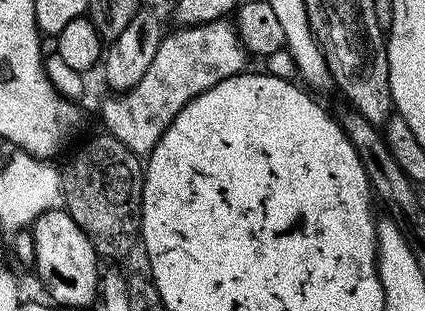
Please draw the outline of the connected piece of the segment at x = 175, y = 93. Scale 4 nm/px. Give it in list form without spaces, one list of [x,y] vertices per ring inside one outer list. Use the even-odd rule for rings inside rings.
[[[221,19],[177,28],[177,33],[169,32],[154,55],[154,63],[142,79],[132,89],[108,95],[100,109],[107,132],[121,141],[129,151],[137,155],[147,155],[158,143],[160,136],[170,127],[170,123],[202,91],[245,72],[246,50],[236,33],[231,20]]]

